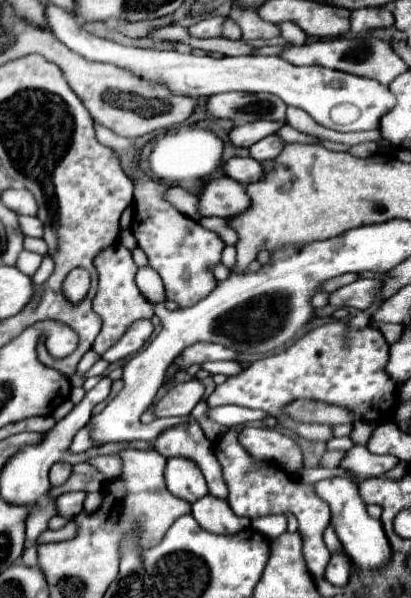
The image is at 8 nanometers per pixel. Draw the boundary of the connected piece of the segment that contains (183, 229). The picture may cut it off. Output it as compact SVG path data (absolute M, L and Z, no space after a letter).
M138 154L136 172L138 184L134 186L134 218L130 230L138 246L146 252L148 264L160 274L166 290L166 300L176 302L180 308L188 308L216 288L218 282L212 276L212 266L220 262L224 242L216 232L202 228L196 220L180 214L172 204L162 200L162 194L168 186L158 184L142 174L142 170L138 168Z

